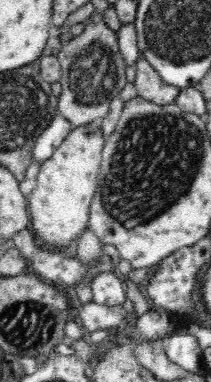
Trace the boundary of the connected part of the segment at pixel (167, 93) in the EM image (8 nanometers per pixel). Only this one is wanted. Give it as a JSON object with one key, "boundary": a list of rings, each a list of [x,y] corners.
{"boundary":[[[143,57],[138,59],[134,67],[136,79],[133,84],[138,96],[158,105],[168,105],[175,101],[181,88],[166,83]]]}

